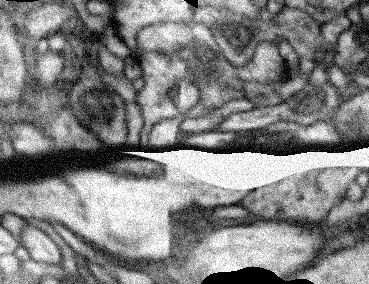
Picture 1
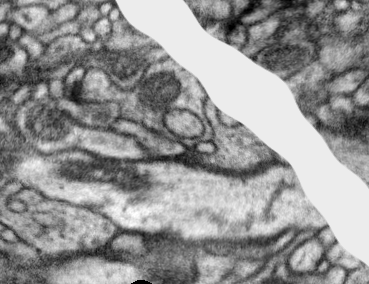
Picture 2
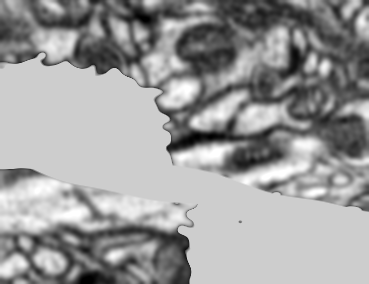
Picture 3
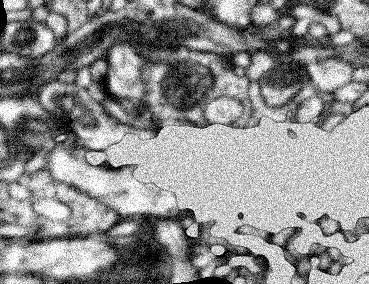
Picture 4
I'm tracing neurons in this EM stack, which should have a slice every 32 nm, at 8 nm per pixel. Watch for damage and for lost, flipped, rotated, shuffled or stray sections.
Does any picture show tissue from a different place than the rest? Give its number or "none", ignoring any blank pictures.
none

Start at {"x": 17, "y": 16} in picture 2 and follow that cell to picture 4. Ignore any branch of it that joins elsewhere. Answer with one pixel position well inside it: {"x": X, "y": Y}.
{"x": 72, "y": 6}

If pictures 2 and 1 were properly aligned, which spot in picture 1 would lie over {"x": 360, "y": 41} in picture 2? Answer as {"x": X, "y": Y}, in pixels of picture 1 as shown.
{"x": 30, "y": 87}

